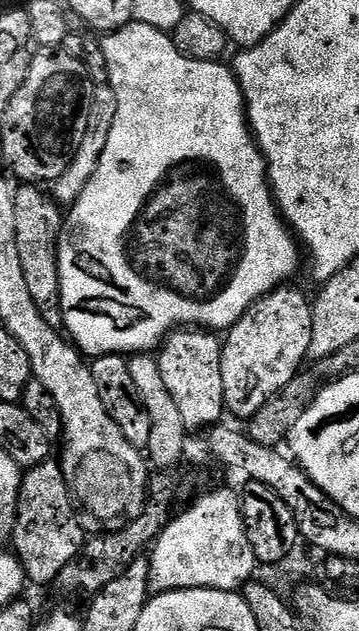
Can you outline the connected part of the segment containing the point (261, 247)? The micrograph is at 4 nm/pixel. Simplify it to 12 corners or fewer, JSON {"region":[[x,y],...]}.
{"region":[[101,36],[116,121],[58,242],[86,357],[298,271],[225,62]]}

